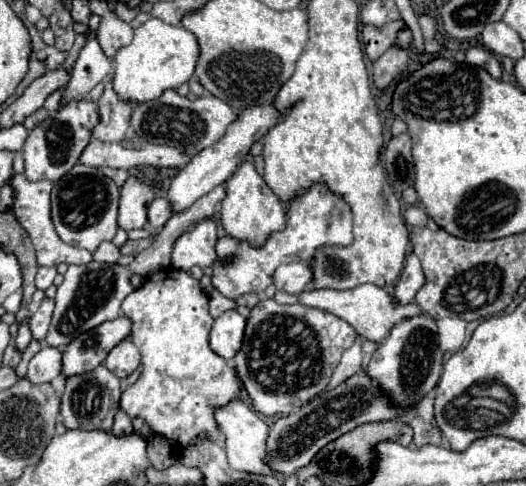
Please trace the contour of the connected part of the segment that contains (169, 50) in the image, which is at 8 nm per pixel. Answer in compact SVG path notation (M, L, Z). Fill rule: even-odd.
M150 17L134 31L132 43L122 47L114 57L114 91L118 97L130 99L134 103L158 99L166 89L176 89L194 75L198 53L198 39L190 31L186 31L182 25L174 27Z

